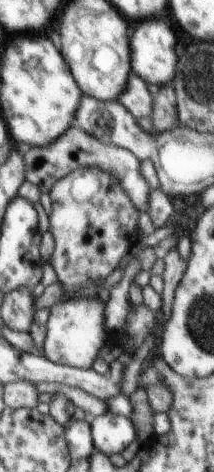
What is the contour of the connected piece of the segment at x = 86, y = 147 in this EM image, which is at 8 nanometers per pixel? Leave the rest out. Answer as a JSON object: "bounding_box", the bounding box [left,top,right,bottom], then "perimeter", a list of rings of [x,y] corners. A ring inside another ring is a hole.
{"bounding_box":[22,125,152,213],"perimeter":[[[72,125],[59,139],[43,147],[30,147],[29,151],[22,154],[22,158],[25,162],[25,181],[37,185],[40,193],[49,194],[55,182],[73,173],[79,167],[97,167],[121,183],[121,189],[133,201],[134,207],[137,207],[139,212],[149,213],[149,193],[152,188],[139,173],[141,159],[128,149],[101,143],[96,137],[89,135],[76,125]]]}

